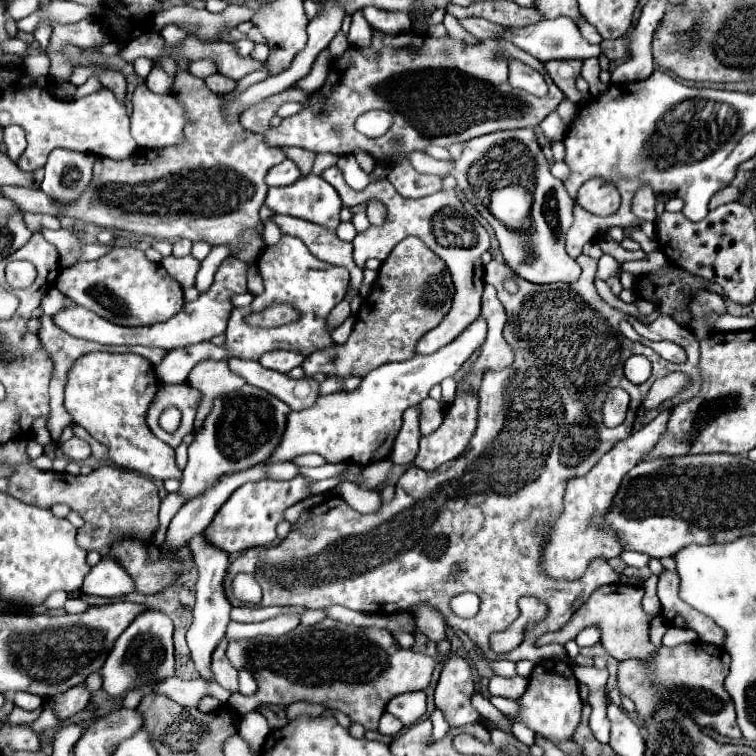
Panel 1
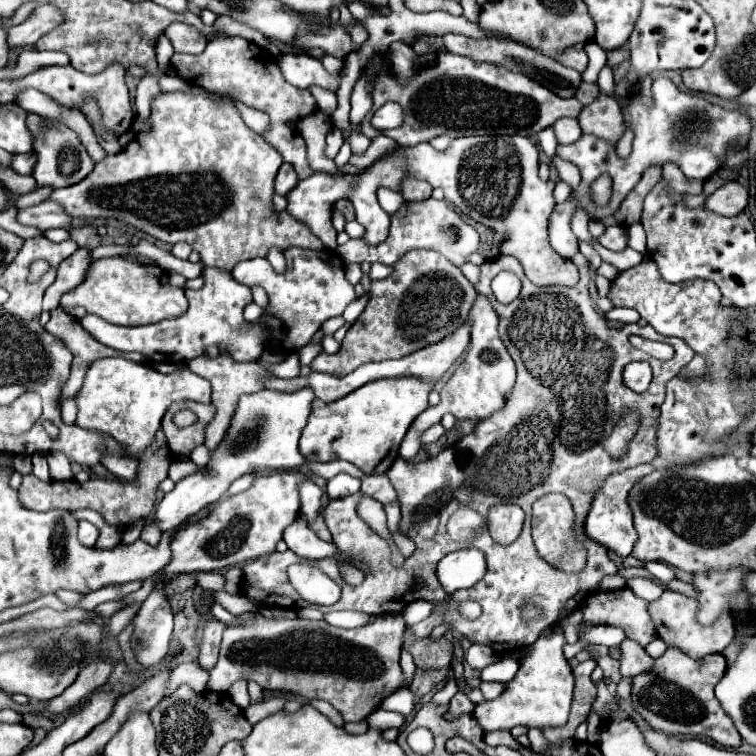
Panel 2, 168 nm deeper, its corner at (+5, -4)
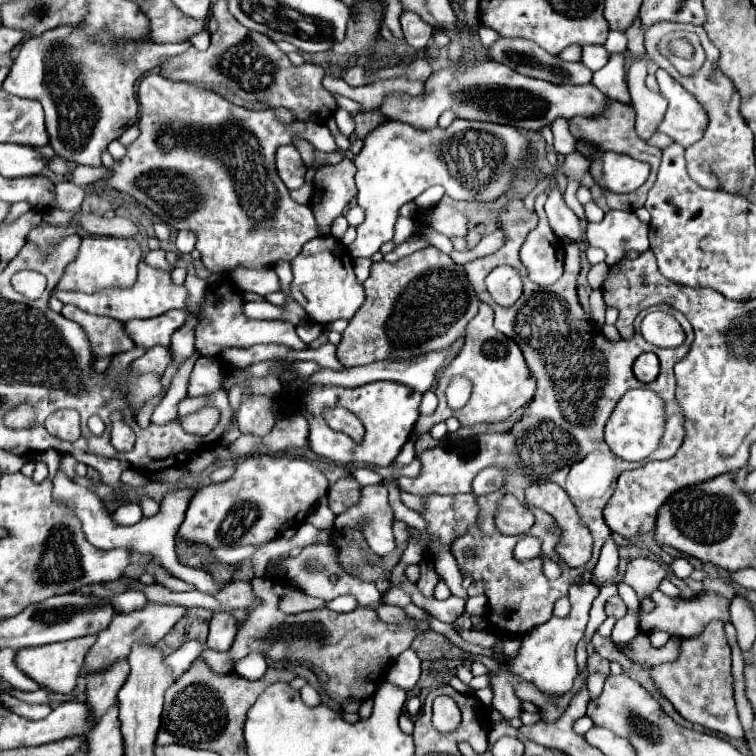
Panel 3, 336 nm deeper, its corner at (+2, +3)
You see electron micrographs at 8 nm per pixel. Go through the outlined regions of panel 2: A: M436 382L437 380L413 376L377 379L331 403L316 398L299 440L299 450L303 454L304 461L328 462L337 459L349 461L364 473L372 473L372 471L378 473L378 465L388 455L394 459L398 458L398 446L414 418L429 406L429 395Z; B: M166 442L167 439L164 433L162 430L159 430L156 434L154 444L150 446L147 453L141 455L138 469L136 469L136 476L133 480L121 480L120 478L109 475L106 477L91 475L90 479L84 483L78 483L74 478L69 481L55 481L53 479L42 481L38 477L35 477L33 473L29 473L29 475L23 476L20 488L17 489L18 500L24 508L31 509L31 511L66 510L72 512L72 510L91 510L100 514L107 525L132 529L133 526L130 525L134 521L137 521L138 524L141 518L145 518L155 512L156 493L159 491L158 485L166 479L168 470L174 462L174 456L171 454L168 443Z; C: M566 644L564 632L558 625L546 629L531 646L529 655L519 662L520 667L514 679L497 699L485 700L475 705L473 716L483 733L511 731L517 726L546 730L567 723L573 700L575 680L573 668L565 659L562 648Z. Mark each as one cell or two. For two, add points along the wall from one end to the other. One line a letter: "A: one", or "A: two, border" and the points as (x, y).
A: one
B: one
C: one

